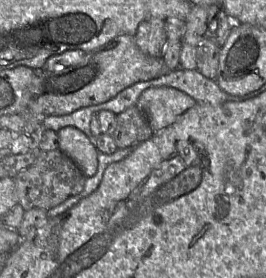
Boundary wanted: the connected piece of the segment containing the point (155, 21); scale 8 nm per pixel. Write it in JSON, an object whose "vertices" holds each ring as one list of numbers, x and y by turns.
{"vertices":[[149,18,139,24,134,38,144,54,150,57,162,57,168,41,165,22,160,18]]}

